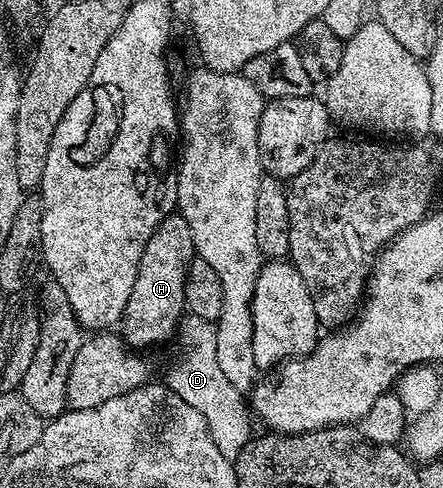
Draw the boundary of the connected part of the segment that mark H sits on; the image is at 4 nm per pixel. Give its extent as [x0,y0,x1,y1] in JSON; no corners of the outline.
[120,213,194,349]

